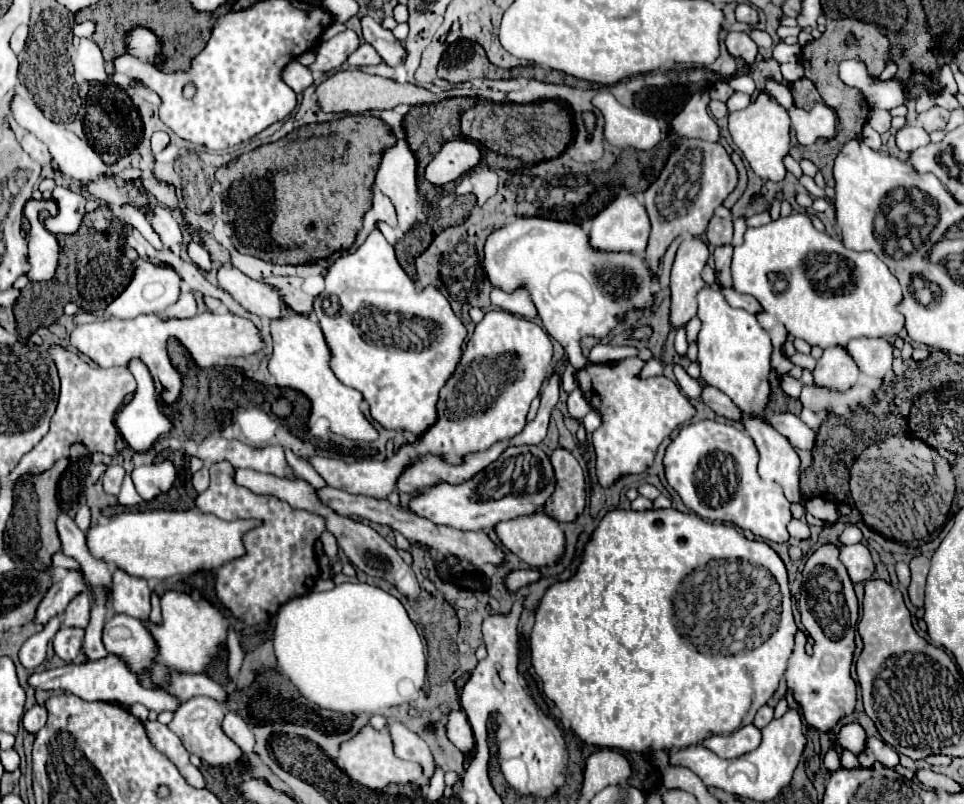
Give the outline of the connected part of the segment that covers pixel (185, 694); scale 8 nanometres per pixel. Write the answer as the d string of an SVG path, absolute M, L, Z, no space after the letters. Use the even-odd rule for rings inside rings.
M173 674L169 688L181 702L187 702L193 696L209 696L219 704L227 702L227 690L211 680L207 674Z

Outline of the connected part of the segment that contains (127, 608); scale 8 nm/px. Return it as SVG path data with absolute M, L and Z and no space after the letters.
M115 568L113 592L111 592L111 604L115 612L133 616L137 620L147 620L151 610L149 594L151 594L151 588L147 580L129 576L127 572Z

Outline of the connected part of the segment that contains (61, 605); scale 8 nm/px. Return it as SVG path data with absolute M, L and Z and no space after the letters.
M53 569L53 583L51 590L45 594L45 598L41 600L39 608L37 608L37 616L35 620L39 624L45 624L49 618L61 614L67 604L79 594L79 592L89 592L89 584L83 578L83 574L79 570L65 570L58 572Z

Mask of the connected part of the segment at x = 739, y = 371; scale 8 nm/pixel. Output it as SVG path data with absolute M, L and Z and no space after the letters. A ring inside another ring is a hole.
M705 286L699 294L699 312L703 326L699 332L699 364L703 382L723 390L733 404L741 410L741 424L747 436L753 440L759 452L759 476L777 482L789 502L799 502L799 456L793 446L783 438L767 420L767 402L771 394L769 372L773 346L769 336L763 332L753 314L743 308L731 308L723 298L721 290L715 286Z

